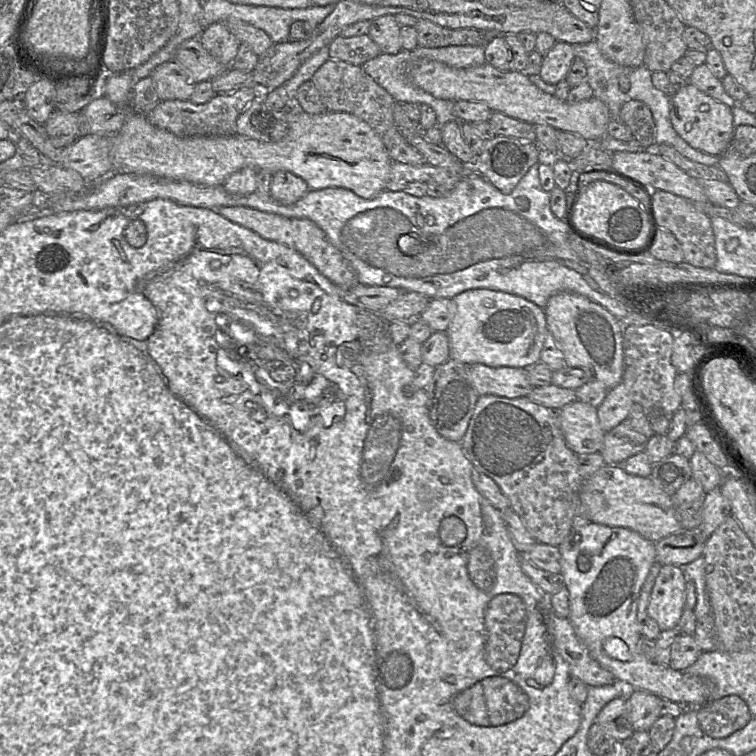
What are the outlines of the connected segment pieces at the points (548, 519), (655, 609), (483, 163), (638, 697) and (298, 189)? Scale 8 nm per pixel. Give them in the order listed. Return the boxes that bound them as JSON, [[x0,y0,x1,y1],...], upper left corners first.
[[460,395,584,547],[647,565,686,631],[473,135,541,194],[627,690,660,731],[270,171,309,205]]

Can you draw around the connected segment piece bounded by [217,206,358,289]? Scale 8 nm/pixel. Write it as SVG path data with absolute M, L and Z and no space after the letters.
M244 206L221 207L218 211L230 221L246 227L262 238L284 244L307 259L323 276L340 289L348 289L358 283L357 275L340 251L328 240L323 230L306 218L287 218Z

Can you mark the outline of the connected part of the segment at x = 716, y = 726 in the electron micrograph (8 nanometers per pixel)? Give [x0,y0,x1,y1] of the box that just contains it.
[697,695,752,739]

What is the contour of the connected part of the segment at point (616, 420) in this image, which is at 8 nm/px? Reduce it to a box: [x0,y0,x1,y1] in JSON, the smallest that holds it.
[598,382,634,433]

